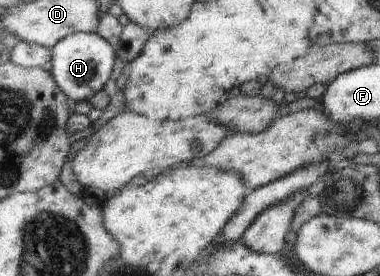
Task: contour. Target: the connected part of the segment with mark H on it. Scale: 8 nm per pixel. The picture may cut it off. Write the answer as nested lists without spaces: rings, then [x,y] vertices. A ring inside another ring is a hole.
[[[76,32],[67,35],[52,49],[51,74],[55,77],[60,89],[67,93],[68,99],[77,103],[88,101],[103,89],[110,77],[112,65],[114,65],[114,51],[110,45],[95,33]]]

